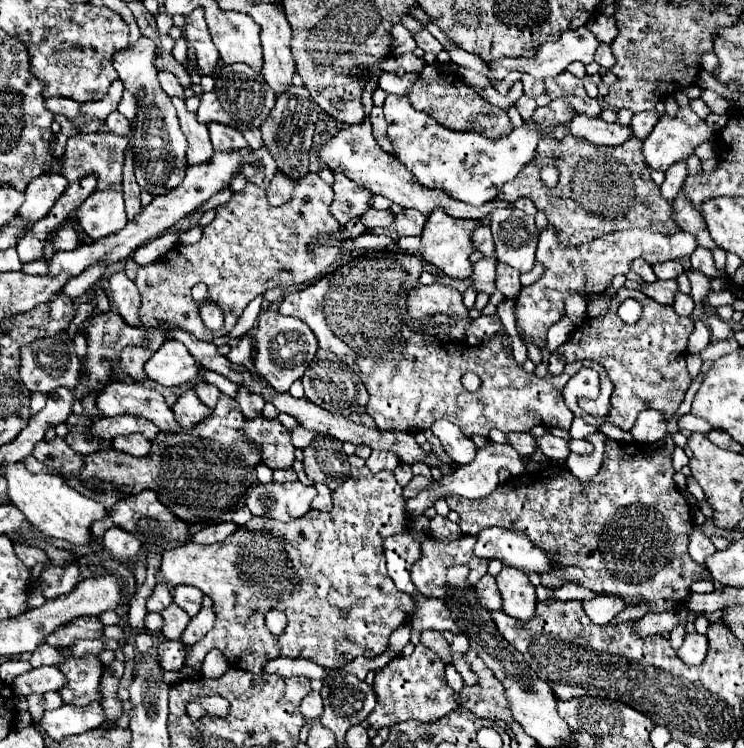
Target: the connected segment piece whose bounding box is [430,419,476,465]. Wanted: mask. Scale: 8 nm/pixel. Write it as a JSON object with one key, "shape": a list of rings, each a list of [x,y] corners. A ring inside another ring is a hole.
{"shape":[[[440,419],[430,429],[440,439],[444,451],[448,453],[448,457],[452,461],[456,461],[458,465],[472,463],[472,459],[476,457],[476,445],[454,423],[450,423],[446,419]]]}

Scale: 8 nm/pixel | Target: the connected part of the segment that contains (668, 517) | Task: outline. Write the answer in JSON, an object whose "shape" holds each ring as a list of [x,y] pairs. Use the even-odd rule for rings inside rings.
{"shape":[[[670,435],[656,443],[610,441],[606,459],[588,487],[584,487],[564,465],[548,465],[540,471],[526,471],[526,475],[510,477],[482,499],[448,495],[446,503],[460,515],[458,525],[466,535],[476,535],[482,529],[498,525],[526,533],[540,549],[552,553],[556,563],[550,573],[542,573],[544,587],[560,587],[562,581],[574,581],[596,593],[626,597],[630,603],[650,603],[652,611],[682,609],[690,595],[692,581],[702,579],[708,571],[702,565],[694,565],[694,559],[688,555],[688,533],[694,527],[694,517],[692,507],[672,479],[674,447]],[[582,491],[590,491],[588,499],[582,499]]]}

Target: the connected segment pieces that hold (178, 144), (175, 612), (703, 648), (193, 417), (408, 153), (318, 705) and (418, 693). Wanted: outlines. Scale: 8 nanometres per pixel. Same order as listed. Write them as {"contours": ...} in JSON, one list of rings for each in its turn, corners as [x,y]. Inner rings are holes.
{"contours":[[[[140,35],[136,45],[130,45],[128,49],[114,53],[112,65],[118,71],[124,89],[130,91],[136,99],[142,97],[142,105],[134,121],[134,135],[130,139],[130,147],[134,149],[134,169],[136,169],[136,181],[140,189],[156,197],[168,193],[170,187],[182,183],[188,163],[186,163],[186,137],[180,131],[178,117],[174,113],[174,105],[170,103],[170,97],[164,93],[164,89],[158,83],[156,77],[158,69],[154,67],[154,59],[156,59],[154,41]]],[[[176,603],[168,605],[164,611],[162,611],[162,617],[164,617],[164,627],[162,627],[162,635],[166,639],[180,639],[186,625],[190,623],[190,617],[188,613],[184,613],[184,609],[180,609]]],[[[686,635],[682,647],[676,651],[678,657],[688,665],[700,665],[708,653],[708,639],[704,635]]],[[[188,389],[184,395],[180,395],[178,401],[172,405],[172,411],[174,411],[174,415],[176,415],[176,421],[178,421],[182,427],[186,427],[186,429],[198,425],[198,421],[206,419],[206,417],[212,413],[212,409],[206,407],[206,405],[198,399],[198,395],[194,393],[194,389]]],[[[388,95],[382,109],[388,123],[388,139],[394,147],[392,155],[414,175],[414,181],[426,189],[442,189],[448,197],[470,205],[494,201],[498,189],[512,181],[524,163],[534,159],[536,145],[544,133],[544,127],[536,121],[524,121],[502,139],[452,131],[434,121],[434,117],[416,111],[406,95]]],[[[310,691],[310,693],[304,697],[304,701],[300,703],[300,709],[302,709],[302,713],[304,713],[308,719],[318,721],[318,717],[322,715],[322,697],[320,697],[320,693],[318,693],[318,691]]],[[[414,647],[410,657],[396,657],[388,665],[376,671],[374,679],[376,707],[366,717],[370,727],[390,727],[408,719],[418,719],[422,723],[434,723],[440,717],[452,713],[458,707],[458,693],[454,693],[444,677],[444,665],[426,647]]]]}

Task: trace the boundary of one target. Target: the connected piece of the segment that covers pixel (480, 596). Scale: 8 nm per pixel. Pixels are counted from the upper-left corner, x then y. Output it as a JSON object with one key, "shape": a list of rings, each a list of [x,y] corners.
{"shape":[[[484,575],[478,585],[474,587],[474,593],[476,593],[476,599],[478,603],[488,609],[488,611],[496,611],[496,609],[502,609],[502,595],[496,587],[496,581],[492,575]]]}

